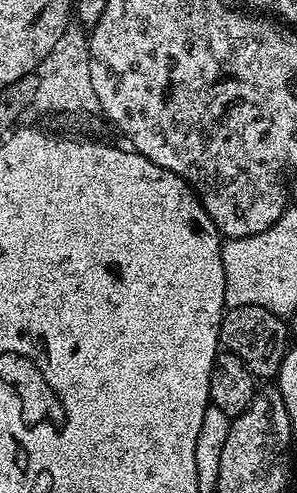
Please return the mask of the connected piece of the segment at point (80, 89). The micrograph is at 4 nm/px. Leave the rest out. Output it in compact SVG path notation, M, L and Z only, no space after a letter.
M76 21L65 27L53 52L43 66L37 70L39 86L35 92L31 108L40 113L44 111L84 111L97 114L99 101L92 86L91 55L87 30Z

